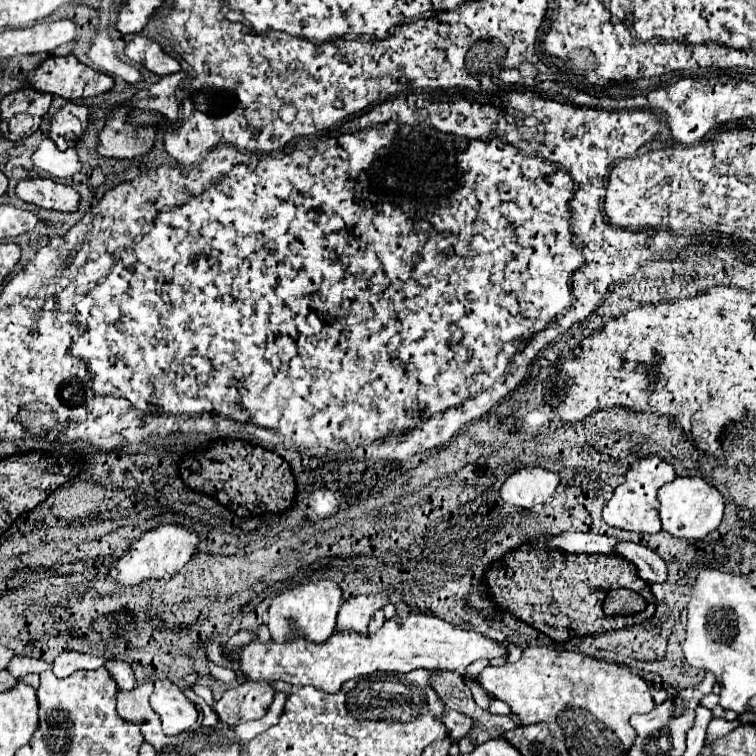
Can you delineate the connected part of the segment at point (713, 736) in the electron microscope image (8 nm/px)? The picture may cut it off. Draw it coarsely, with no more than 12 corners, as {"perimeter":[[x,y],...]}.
{"perimeter":[[714,718],[706,730],[706,746],[728,734],[740,720]]}

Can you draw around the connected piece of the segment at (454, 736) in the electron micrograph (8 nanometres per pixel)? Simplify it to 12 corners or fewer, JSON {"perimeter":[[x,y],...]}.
{"perimeter":[[448,710],[442,722],[450,730],[450,742],[458,744],[472,730],[472,718]]}

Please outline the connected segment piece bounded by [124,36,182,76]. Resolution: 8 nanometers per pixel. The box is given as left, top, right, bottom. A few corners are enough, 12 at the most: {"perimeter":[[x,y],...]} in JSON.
{"perimeter":[[134,36],[124,54],[160,76],[182,70],[156,40]]}

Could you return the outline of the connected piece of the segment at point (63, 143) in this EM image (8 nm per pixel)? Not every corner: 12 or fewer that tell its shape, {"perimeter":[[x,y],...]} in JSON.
{"perimeter":[[68,102],[54,114],[50,138],[74,148],[88,128],[92,108]]}

